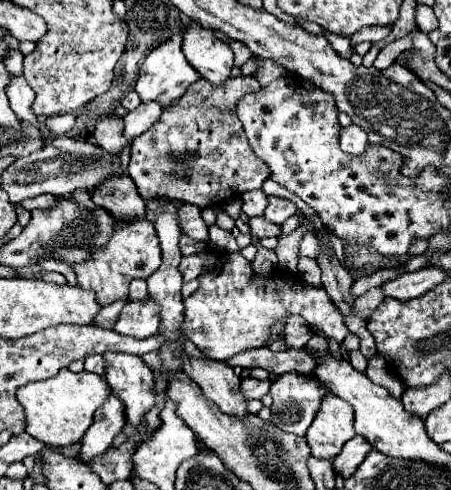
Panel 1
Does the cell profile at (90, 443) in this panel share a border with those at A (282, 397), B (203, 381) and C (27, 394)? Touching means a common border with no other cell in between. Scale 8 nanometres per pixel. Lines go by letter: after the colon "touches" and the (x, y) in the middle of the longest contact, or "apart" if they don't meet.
A: apart
B: apart
C: touches (93, 418)

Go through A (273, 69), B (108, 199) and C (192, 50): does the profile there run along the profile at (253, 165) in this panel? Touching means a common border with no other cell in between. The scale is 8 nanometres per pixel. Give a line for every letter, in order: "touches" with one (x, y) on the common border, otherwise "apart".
A: touches (257, 79)
B: touches (135, 186)
C: touches (214, 83)

